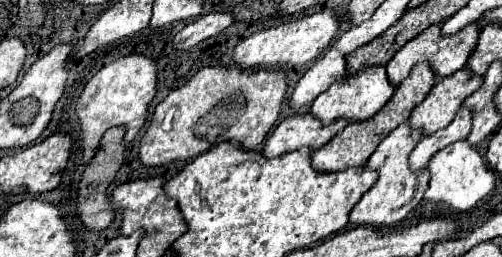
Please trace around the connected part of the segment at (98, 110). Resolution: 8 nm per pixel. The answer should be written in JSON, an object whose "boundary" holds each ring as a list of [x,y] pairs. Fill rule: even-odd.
{"boundary":[[[131,53],[127,57],[119,57],[117,61],[103,67],[83,89],[77,101],[77,115],[83,127],[83,145],[85,145],[85,161],[91,161],[95,149],[109,127],[125,125],[125,145],[129,145],[139,131],[147,123],[147,109],[157,93],[157,63],[139,53]]]}

